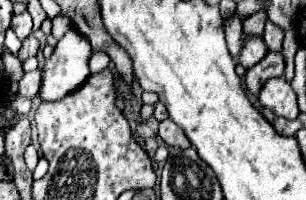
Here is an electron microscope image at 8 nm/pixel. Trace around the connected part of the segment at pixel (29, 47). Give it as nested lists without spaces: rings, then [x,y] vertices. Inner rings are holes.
[[[29,36],[29,38],[23,40],[23,46],[21,46],[21,50],[19,50],[17,56],[19,56],[21,62],[25,62],[27,58],[37,56],[37,52],[39,52],[39,40],[35,36]]]

